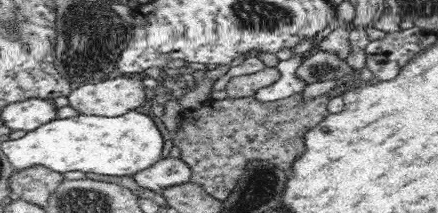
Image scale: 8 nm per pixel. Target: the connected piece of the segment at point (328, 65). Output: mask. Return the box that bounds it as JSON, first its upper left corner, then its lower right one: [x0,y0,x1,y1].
[297,50,352,83]

